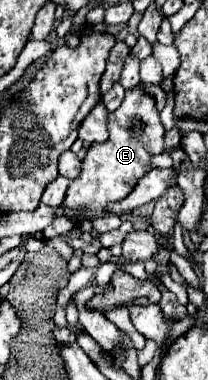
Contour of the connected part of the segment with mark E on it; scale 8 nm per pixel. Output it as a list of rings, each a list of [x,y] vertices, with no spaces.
[[[138,84],[126,90],[126,96],[118,110],[108,116],[110,138],[102,144],[92,144],[82,162],[82,172],[70,182],[64,206],[72,210],[86,210],[86,216],[78,216],[74,222],[94,220],[104,216],[104,206],[126,198],[136,182],[150,170],[150,156],[164,152],[164,126],[160,122],[154,98]]]

